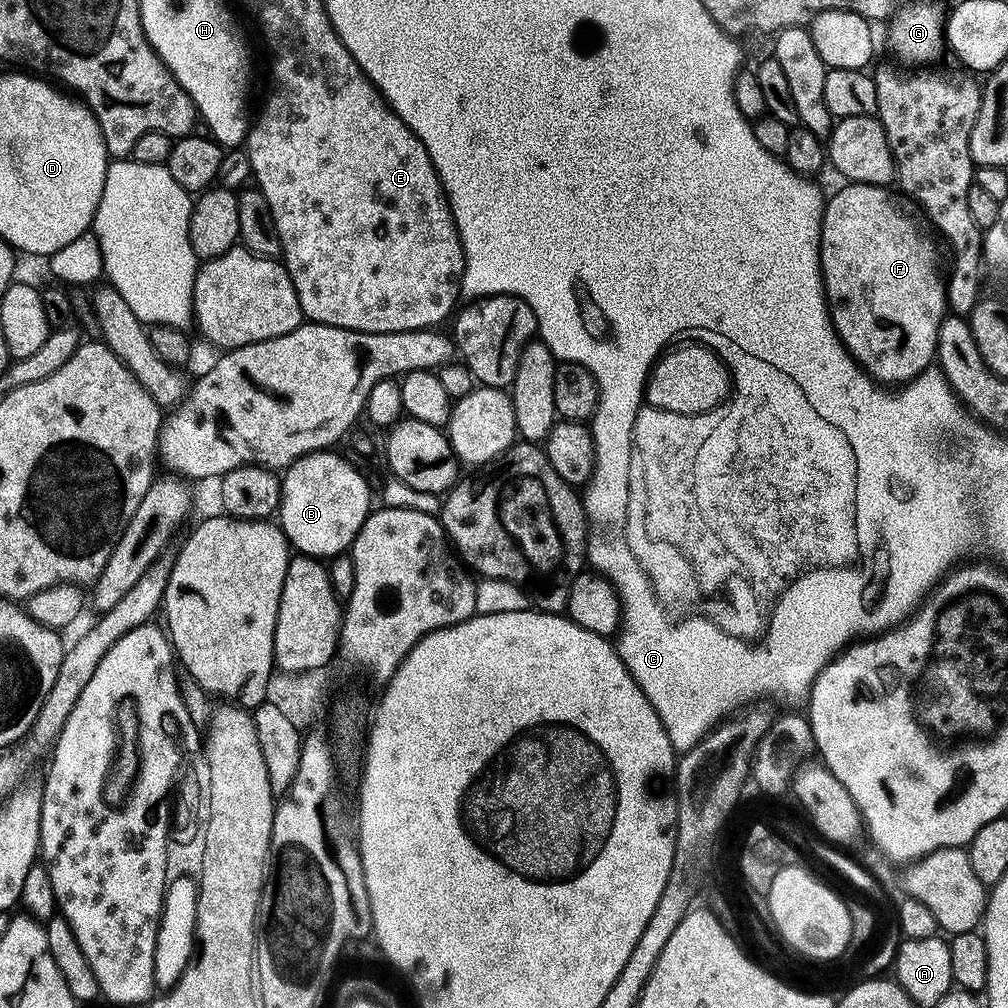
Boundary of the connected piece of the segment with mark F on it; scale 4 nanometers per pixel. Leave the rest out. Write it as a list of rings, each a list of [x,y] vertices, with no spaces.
[[[848,182],[843,186],[845,188],[840,188],[833,196],[827,197],[820,227],[820,273],[824,279],[824,297],[828,299],[828,312],[832,315],[834,330],[840,335],[840,341],[846,346],[846,350],[876,383],[885,386],[903,386],[918,374],[925,372],[927,368],[933,367],[936,359],[938,330],[949,311],[946,276],[945,273],[940,273],[940,252],[932,241],[933,233],[926,227],[925,221],[895,191],[888,192],[892,190],[878,184]]]

